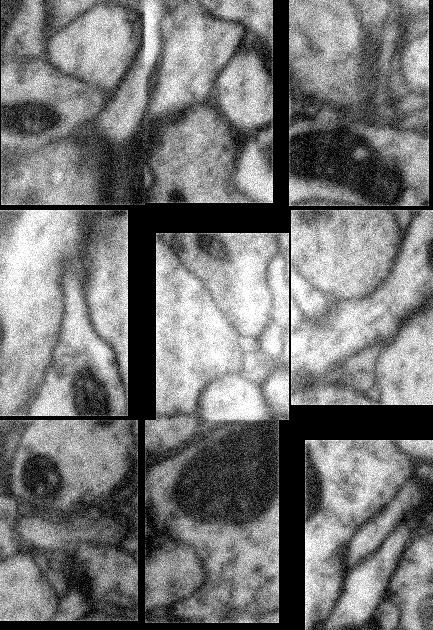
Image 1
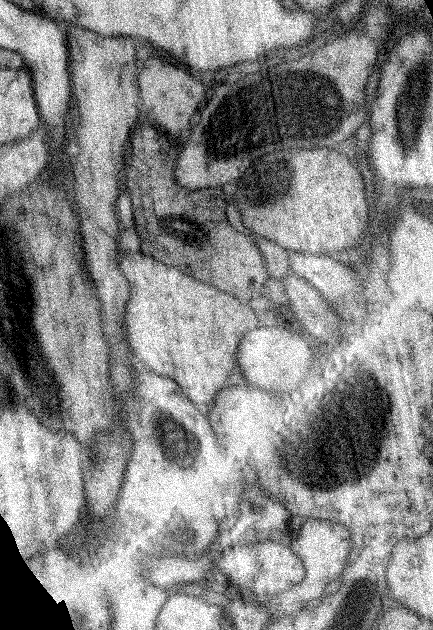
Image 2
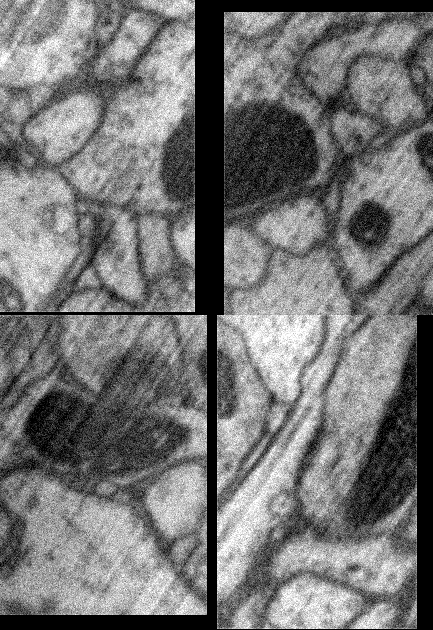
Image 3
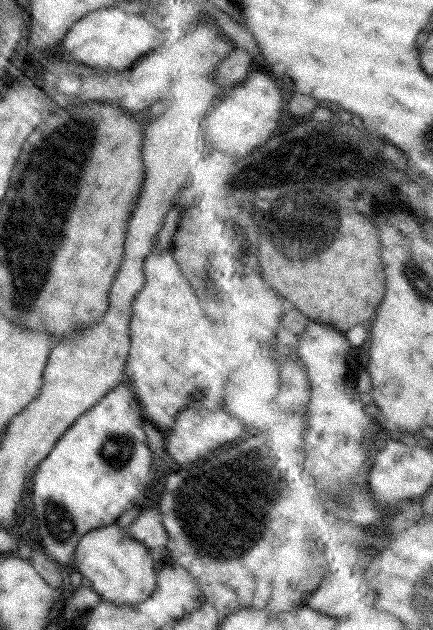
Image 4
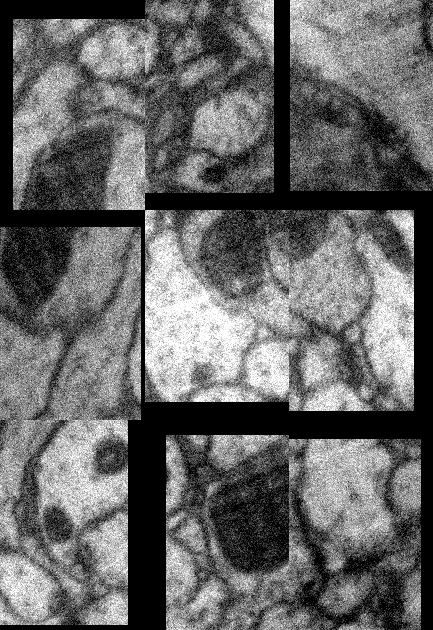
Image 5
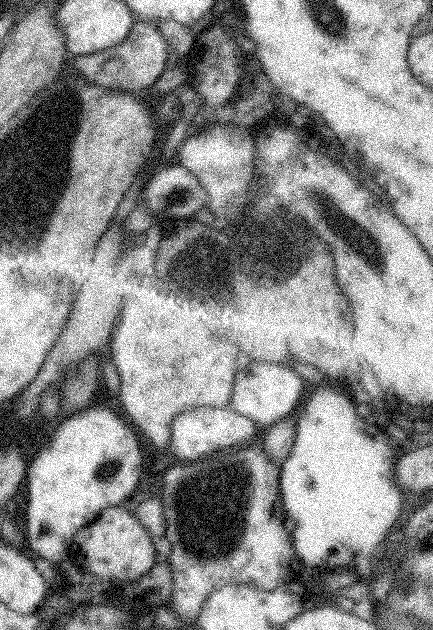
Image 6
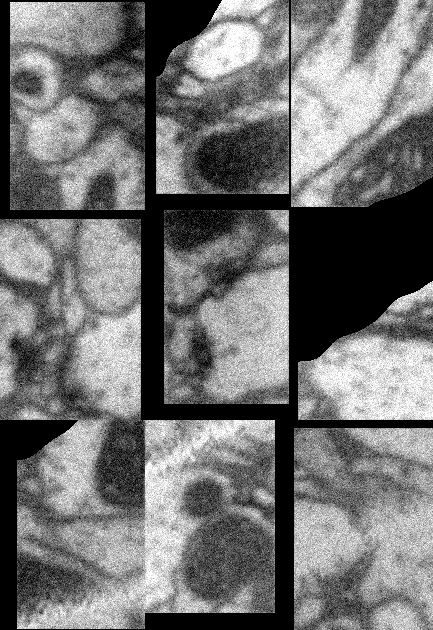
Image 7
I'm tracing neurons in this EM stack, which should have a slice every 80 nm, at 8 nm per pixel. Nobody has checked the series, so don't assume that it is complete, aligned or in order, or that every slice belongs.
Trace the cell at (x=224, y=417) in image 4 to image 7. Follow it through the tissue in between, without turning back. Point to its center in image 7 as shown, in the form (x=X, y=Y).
(x=397, y=624)

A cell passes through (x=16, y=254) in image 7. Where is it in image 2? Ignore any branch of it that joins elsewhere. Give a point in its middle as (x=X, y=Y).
(x=272, y=360)

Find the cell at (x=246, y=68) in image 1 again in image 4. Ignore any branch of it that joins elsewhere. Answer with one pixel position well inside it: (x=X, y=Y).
(x=248, y=115)

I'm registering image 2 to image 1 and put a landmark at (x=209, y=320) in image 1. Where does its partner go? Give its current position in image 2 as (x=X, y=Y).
(x=200, y=294)

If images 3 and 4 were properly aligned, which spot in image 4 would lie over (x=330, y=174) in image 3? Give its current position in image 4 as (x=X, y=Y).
(x=159, y=487)

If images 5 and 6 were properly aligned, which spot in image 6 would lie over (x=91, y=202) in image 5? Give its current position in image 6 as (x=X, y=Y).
(x=52, y=174)

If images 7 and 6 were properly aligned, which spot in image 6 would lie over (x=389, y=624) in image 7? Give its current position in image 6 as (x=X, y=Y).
(x=200, y=446)

